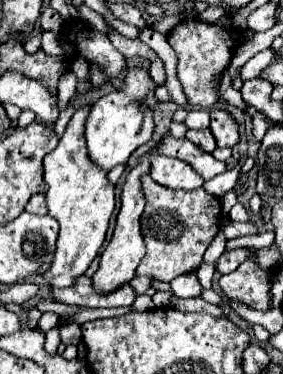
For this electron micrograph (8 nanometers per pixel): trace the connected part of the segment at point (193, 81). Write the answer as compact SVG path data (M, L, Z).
M183 19L173 31L169 31L167 35L169 45L173 47L173 51L177 53L177 77L183 85L183 93L187 95L187 103L191 103L193 107L211 107L213 103L219 101L217 91L213 89L213 75L219 75L225 71L229 57L231 57L231 47L229 45L239 45L241 41L241 31L231 29L223 29L211 23L203 23L203 21L193 21L193 19Z

